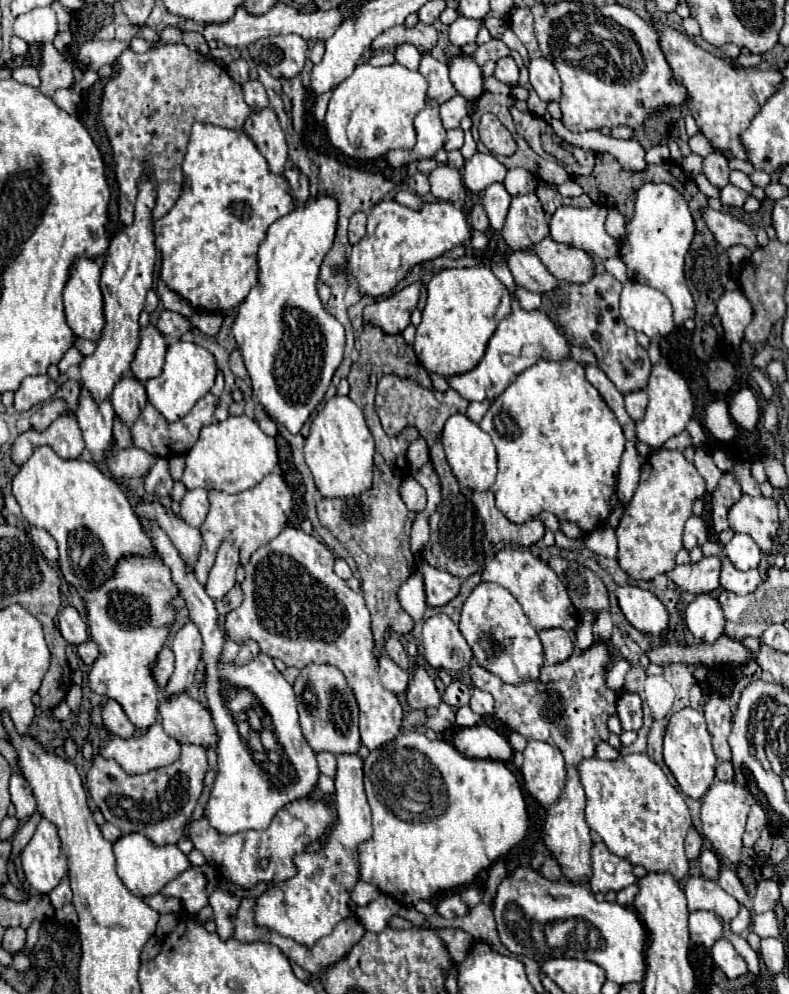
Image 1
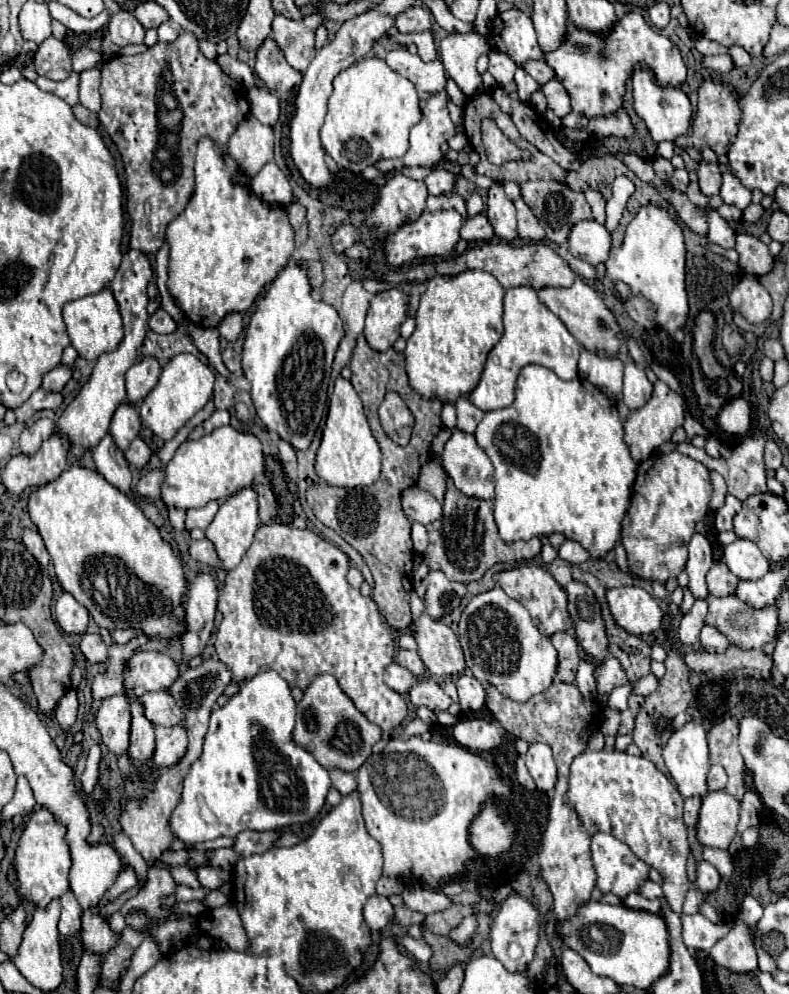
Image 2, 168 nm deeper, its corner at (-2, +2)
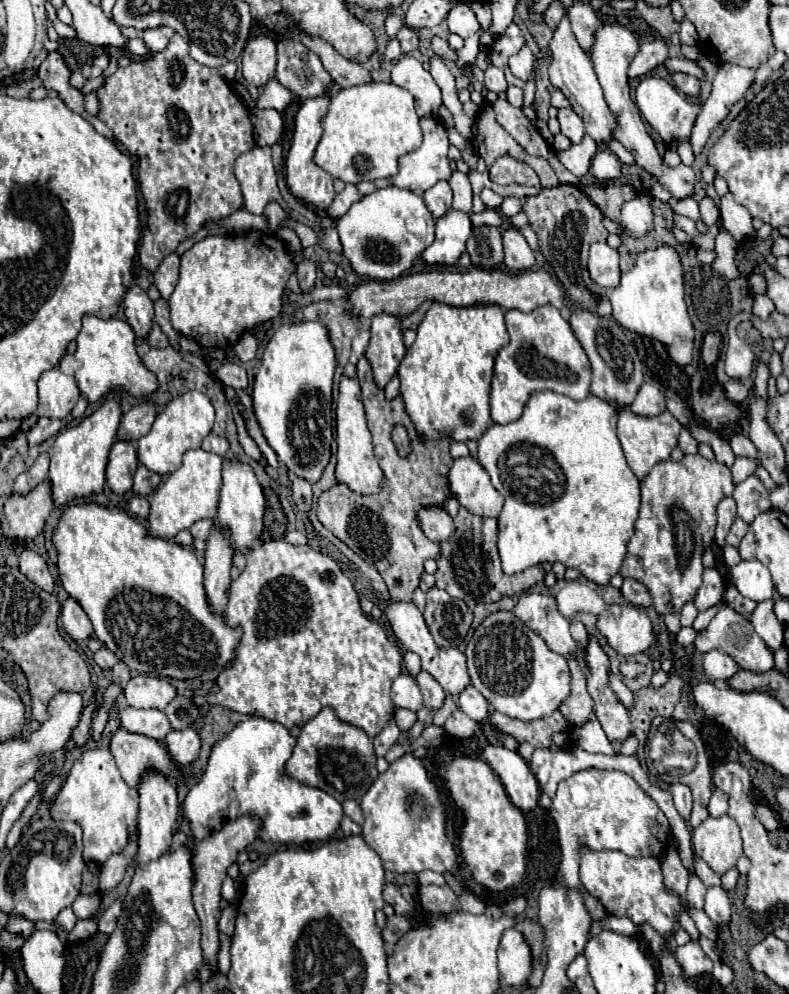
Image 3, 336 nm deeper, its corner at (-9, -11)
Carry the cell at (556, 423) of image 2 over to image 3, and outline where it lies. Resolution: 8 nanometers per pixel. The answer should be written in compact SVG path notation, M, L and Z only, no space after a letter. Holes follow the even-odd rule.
M536 392L526 404L522 416L510 424L490 424L488 430L478 440L478 462L490 474L494 488L504 496L504 510L498 516L498 552L502 560L504 574L512 576L524 572L524 568L538 566L544 562L562 562L566 568L580 570L590 582L598 586L608 586L610 578L620 570L626 556L626 544L634 534L634 522L640 508L640 480L628 468L620 440L616 436L618 412L606 400L588 396L584 400L572 400L556 392ZM516 444L532 444L544 448L552 454L556 464L562 470L562 480L558 484L548 482L534 466L530 472L516 480L516 486L506 486L500 476L498 460L504 452Z

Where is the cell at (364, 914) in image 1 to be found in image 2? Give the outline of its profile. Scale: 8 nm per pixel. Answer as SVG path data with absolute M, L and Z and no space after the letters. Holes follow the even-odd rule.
M381 895L369 897L365 903L365 909L363 909L365 923L369 925L369 929L373 933L379 933L387 923L391 923L393 913L395 913L395 907L391 905L391 901L387 897L381 897Z

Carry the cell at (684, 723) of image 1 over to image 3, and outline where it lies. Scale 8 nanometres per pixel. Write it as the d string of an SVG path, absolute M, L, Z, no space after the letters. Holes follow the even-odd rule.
M672 784L670 786L670 794L674 796L674 806L678 810L678 814L688 820L690 812L692 812L692 794L690 794L690 788L684 786L684 784Z

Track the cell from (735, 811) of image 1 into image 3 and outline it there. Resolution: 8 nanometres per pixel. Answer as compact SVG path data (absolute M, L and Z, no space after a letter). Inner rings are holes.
M730 816L706 818L692 830L692 850L716 874L726 874L742 856L740 828Z

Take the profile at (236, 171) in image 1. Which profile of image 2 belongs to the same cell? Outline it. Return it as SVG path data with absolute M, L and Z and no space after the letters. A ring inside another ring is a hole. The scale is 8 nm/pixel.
M203 137L195 155L195 191L183 213L175 217L167 227L169 243L169 281L167 289L179 303L185 317L199 327L217 327L227 313L247 311L259 293L269 285L277 273L293 259L295 241L293 227L287 217L287 209L267 205L257 197L249 185L235 183L233 177L245 173L245 169L211 139Z

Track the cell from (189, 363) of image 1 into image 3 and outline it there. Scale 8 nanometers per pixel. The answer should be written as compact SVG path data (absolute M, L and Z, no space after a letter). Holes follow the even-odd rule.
M186 392L182 396L176 396L168 402L168 406L162 410L162 414L156 416L152 430L138 440L138 462L146 466L150 472L156 472L160 476L166 476L180 468L182 456L190 448L200 448L204 436L210 434L214 424L214 406L202 392Z

